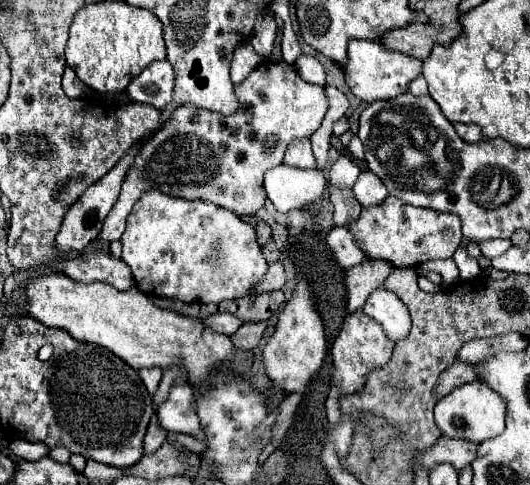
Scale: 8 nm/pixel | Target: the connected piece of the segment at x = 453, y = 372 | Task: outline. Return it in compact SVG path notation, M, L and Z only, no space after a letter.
M453 364L451 368L447 368L439 380L437 380L437 388L435 388L435 398L441 400L443 396L447 396L451 390L455 390L457 386L469 384L477 378L475 366L473 364Z

